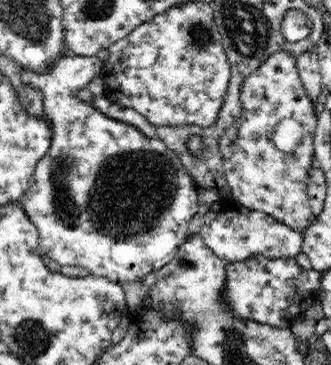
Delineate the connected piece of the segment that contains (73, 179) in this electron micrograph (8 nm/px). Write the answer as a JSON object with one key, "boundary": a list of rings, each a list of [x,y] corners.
{"boundary":[[[67,57],[57,60],[55,65],[45,71],[45,73],[31,72],[27,68],[21,69],[22,82],[28,83],[35,89],[42,91],[43,98],[43,114],[45,118],[49,118],[53,122],[52,145],[48,152],[43,156],[36,165],[36,172],[33,173],[29,189],[21,197],[21,205],[35,224],[39,232],[37,250],[41,257],[47,255],[54,259],[59,265],[76,265],[77,267],[85,267],[89,273],[94,276],[106,277],[115,283],[121,284],[125,282],[139,282],[147,273],[156,272],[163,266],[170,263],[175,257],[177,248],[187,239],[187,227],[189,221],[193,219],[193,215],[197,213],[199,201],[197,200],[198,187],[193,181],[193,178],[186,172],[179,156],[161,139],[158,137],[149,137],[139,130],[136,126],[129,126],[128,122],[117,121],[116,118],[107,117],[97,108],[83,102],[77,96],[80,88],[86,85],[94,78],[102,73],[104,67],[103,62],[99,57]]]}

